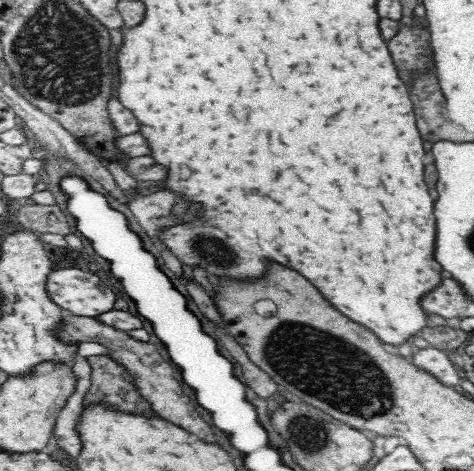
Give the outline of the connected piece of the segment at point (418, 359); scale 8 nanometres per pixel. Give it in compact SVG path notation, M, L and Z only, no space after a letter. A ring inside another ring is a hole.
M424 348L424 350L414 350L412 362L416 368L430 372L440 380L444 386L458 386L458 372L454 370L454 364L448 360L448 356L436 348Z

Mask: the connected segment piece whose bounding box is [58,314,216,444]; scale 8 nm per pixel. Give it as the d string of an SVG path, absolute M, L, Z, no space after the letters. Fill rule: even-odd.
M70 316L70 318L62 318L64 320L64 326L60 328L62 332L58 334L58 338L66 344L84 344L84 342L94 342L94 344L100 344L100 346L106 346L110 350L110 358L114 362L118 362L120 366L124 366L124 370L134 378L136 382L136 390L142 394L142 398L152 406L152 410L176 424L176 426L182 426L184 430L188 430L190 434L196 434L200 440L208 442L208 444L216 444L216 436L214 432L210 430L210 426L202 420L202 416L196 412L194 404L190 402L190 398L182 392L180 388L180 382L174 378L174 366L170 366L160 354L158 354L158 348L152 346L152 344L146 344L146 342L138 342L138 340L132 340L128 336L128 332L122 332L122 330L116 330L112 326L106 326L106 324L100 324L96 322L96 318L86 318L86 316Z

